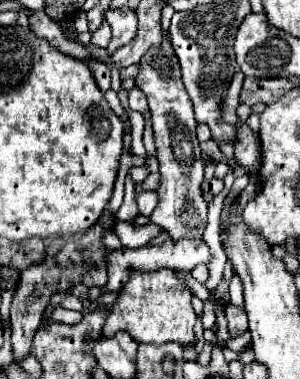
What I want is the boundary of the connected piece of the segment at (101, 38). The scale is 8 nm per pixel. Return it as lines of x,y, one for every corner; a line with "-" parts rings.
104,19
104,21
102,21
102,29
98,29
96,33
92,33
92,43
98,45
98,47
106,47
108,41
110,41
110,25
108,25
108,21

